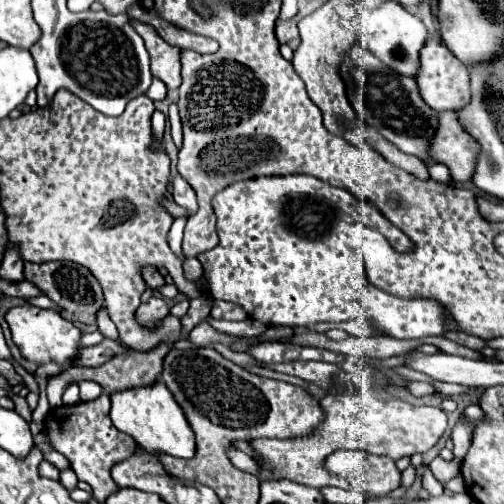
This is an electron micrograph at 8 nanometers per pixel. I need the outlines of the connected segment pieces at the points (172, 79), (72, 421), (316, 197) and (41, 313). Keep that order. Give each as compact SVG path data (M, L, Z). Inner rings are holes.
M135 19L130 24L143 38L146 49L152 59L152 75L166 83L168 89L176 89L182 83L182 63L180 63L180 47L168 45L151 25Z
M102 393L92 403L78 403L72 407L60 407L56 411L50 411L44 425L46 425L46 433L54 449L70 461L70 467L74 469L78 479L86 481L92 487L92 495L98 501L106 501L112 493L120 489L112 481L110 470L116 463L136 451L136 443L132 443L132 437L118 431L114 423L110 421L110 397L108 395ZM92 463L98 463L98 467L92 467Z
M310 175L256 177L232 183L230 187L216 193L212 199L212 209L218 219L216 227L220 235L220 245L212 251L198 255L198 261L208 279L208 293L212 295L212 299L236 303L248 313L248 317L268 325L298 327L322 321L342 323L356 317L368 317L382 329L384 335L396 339L422 339L430 335L442 335L446 331L446 319L440 303L428 299L406 301L384 293L368 281L362 255L346 243L350 221L360 221L364 227L380 231L399 253L412 249L413 242L376 207L368 203L364 207L364 203L356 199L356 195L352 195L350 191L334 189Z
M28 303L18 305L6 313L6 323L10 325L14 343L18 345L18 349L28 361L34 361L38 365L58 361L60 365L64 365L64 369L68 369L80 355L80 349L78 349L78 343L82 337L80 329L74 323L62 319L60 313L56 313L54 309L40 309Z

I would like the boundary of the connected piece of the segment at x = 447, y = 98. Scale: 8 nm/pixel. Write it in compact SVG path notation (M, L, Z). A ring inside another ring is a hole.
M428 37L424 47L420 49L420 69L414 75L414 79L418 83L420 97L434 111L456 111L456 107L464 107L464 103L468 103L466 65L460 59L456 59L452 51L448 51L448 47L444 47L444 43L436 37Z

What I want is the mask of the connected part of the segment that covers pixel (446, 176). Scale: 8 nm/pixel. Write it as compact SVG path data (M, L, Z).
M428 163L426 167L428 167L428 173L430 173L432 179L442 181L442 183L446 183L446 181L452 183L452 179L450 179L450 171L448 171L446 165L440 165L440 163Z

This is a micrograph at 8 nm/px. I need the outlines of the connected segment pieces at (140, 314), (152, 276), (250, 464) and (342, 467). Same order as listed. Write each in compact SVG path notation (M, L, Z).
M150 297L146 303L140 303L140 307L136 309L136 321L142 327L156 329L168 313L170 313L170 307L162 297Z
M146 265L144 269L140 269L140 275L144 277L146 285L148 285L148 287L152 287L152 289L158 289L158 287L162 287L162 285L164 285L164 277L158 273L158 269L156 269L156 267Z
M228 447L228 459L232 461L234 467L238 467L238 469L242 469L242 471L248 471L248 473L256 471L256 463L254 463L254 459L252 459L250 455L246 455L246 453L234 449L234 447Z
M334 451L326 459L330 473L346 477L354 489L384 495L400 487L400 471L388 457L368 455L364 451Z

